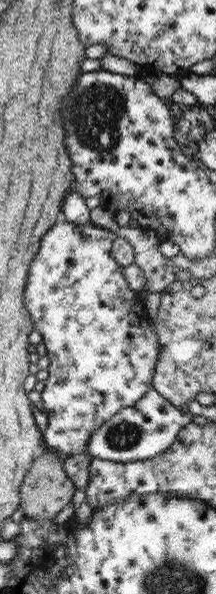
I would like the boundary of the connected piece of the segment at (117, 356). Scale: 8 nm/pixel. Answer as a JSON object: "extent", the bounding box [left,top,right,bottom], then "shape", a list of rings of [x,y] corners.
{"extent":[26,219,159,457],"shape":[[[61,219],[56,222],[51,229],[47,230],[46,236],[42,238],[42,244],[39,246],[38,256],[31,262],[30,276],[27,278],[26,286],[26,305],[29,317],[32,319],[36,330],[42,335],[44,346],[46,346],[47,356],[49,358],[48,378],[45,380],[44,390],[41,392],[42,403],[40,407],[44,410],[48,417],[48,426],[44,431],[44,440],[46,446],[57,450],[66,457],[80,454],[86,450],[89,440],[93,433],[104,425],[108,420],[111,420],[116,413],[119,413],[123,408],[134,406],[141,400],[152,388],[152,374],[154,374],[154,366],[159,360],[158,337],[154,334],[154,328],[146,330],[142,328],[142,324],[146,322],[146,310],[144,310],[144,302],[140,300],[140,296],[130,288],[122,268],[118,266],[116,258],[112,255],[113,243],[115,238],[110,230],[105,227],[97,227],[90,223],[88,225],[77,225],[76,223],[68,223]]]}

